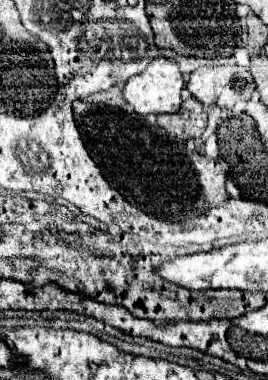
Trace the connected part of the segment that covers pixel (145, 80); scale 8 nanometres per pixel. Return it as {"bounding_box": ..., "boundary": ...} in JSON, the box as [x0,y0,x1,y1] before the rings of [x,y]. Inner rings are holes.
{"bounding_box":[123,56,183,114],"boundary":[[[157,56],[145,72],[125,82],[123,96],[137,114],[171,114],[181,106],[183,74],[175,60]]]}

